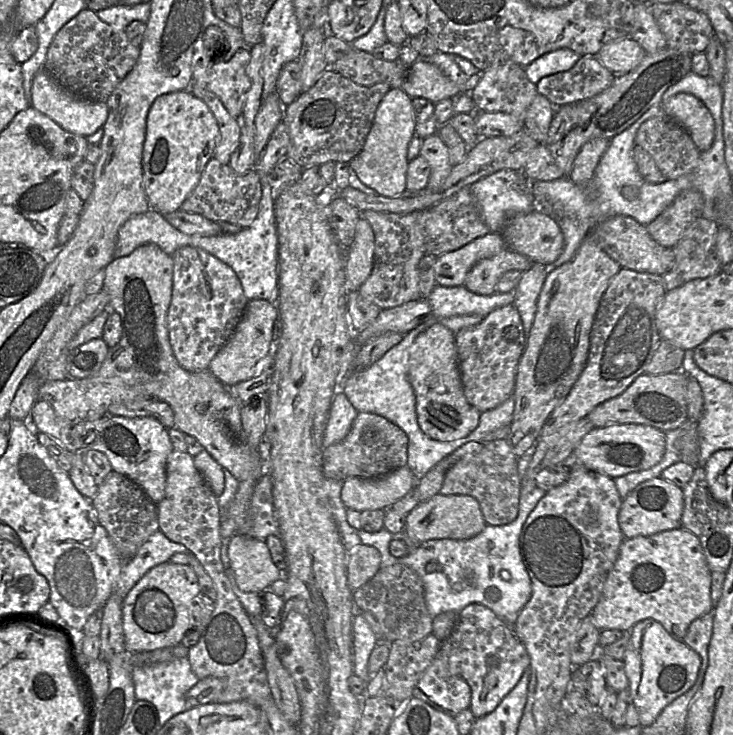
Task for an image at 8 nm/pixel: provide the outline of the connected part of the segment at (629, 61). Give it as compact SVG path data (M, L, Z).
M629 37L605 44L595 57L614 75L622 75L636 68L646 53Z

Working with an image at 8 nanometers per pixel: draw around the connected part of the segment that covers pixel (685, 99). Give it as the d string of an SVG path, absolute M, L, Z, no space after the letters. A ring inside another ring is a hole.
M678 93L662 105L662 110L689 133L700 152L712 146L715 122L708 108L696 96Z

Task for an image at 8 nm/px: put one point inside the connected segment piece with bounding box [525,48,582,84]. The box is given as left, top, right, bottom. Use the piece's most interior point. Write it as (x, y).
(562, 59)

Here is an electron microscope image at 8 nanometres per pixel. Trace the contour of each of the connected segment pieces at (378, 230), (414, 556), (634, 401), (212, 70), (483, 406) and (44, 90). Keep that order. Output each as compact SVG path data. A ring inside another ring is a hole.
M361 211L361 217L368 221L373 229L375 250L372 272L359 288L359 292L364 299L374 303L381 310L421 299L418 263L425 252L418 215L420 211L406 214Z
M536 487L522 497L520 495L518 515L509 524L486 525L478 535L466 539L432 539L412 547L408 555L394 557L389 551L393 539L406 538L405 528L398 534L392 534L385 528L370 533L364 529L358 531L362 544L375 547L381 554L380 568L401 563L411 568L422 580L425 588L426 607L431 617L444 612L459 613L470 604L481 604L489 608L496 616L513 628L516 619L532 594L531 580L520 552L522 527L545 491ZM430 562L438 564L438 570L428 573L426 566Z
M679 369L667 374L641 374L620 395L597 405L588 415L595 428L619 424L643 424L663 432L675 430L688 421L687 383L690 376Z
M211 26L206 29L202 38L195 43L192 56L192 82L213 92L223 103L229 114L240 120L250 81L246 74L246 67L250 60L250 51L247 46L237 50L228 61L216 60L216 52L212 44L219 45L224 42L224 37L218 27Z
M513 304L497 308L476 325L454 334L459 369L467 402L481 413L502 404L514 391L517 366L525 348L524 328L520 314Z
M44 68L38 71L32 80L30 106L51 118L64 130L83 137L92 135L102 128L108 117L106 103L74 95L60 86Z

